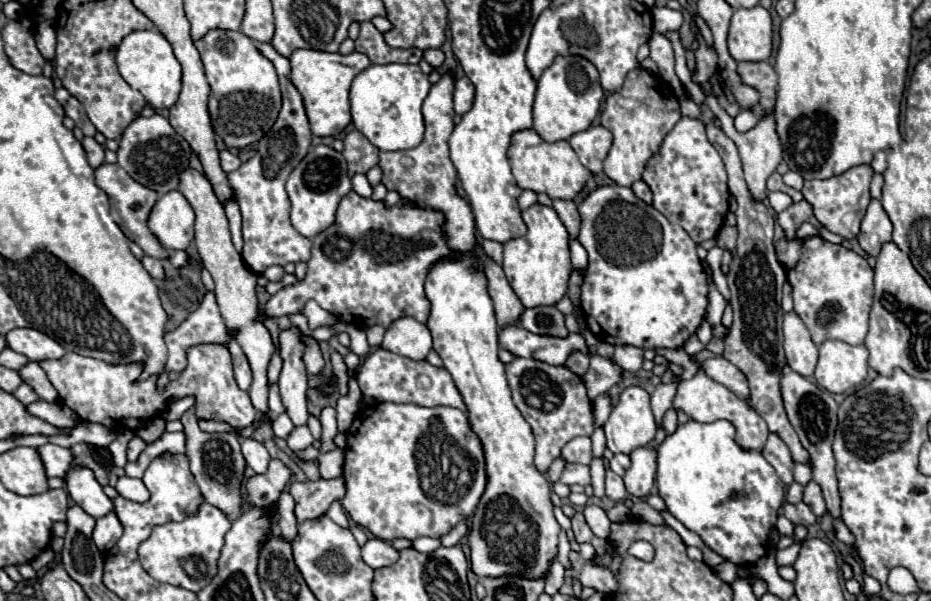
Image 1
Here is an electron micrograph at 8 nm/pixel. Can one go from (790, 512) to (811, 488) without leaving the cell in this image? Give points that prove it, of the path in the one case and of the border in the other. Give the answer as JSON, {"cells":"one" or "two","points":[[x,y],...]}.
{"cells":"two","points":[[802,501],[804,501],[812,509],[812,512],[814,512],[814,514],[818,518]]}

